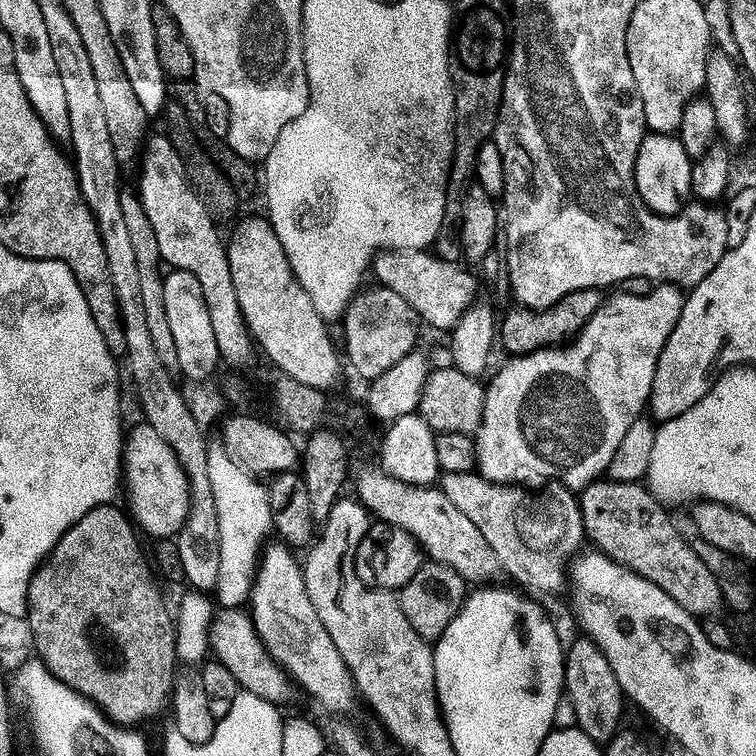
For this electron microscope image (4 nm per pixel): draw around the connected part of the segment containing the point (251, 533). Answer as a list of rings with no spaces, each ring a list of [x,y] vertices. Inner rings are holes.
[[[213,443],[208,454],[210,485],[214,506],[217,507],[218,534],[221,540],[221,562],[214,596],[220,608],[240,608],[249,599],[262,545],[269,539],[268,532],[273,531],[271,498],[269,489],[247,468],[241,468],[228,455],[228,449],[223,443]]]

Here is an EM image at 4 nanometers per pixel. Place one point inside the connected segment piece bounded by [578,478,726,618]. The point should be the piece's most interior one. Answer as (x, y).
(625, 521)

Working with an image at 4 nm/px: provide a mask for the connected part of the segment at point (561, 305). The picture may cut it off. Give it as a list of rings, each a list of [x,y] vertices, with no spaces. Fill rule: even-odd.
[[[583,288],[568,292],[558,302],[548,308],[539,310],[512,306],[498,324],[498,344],[512,356],[525,356],[527,352],[537,352],[539,348],[559,346],[577,336],[586,326],[586,322],[600,309],[606,299],[605,293],[599,288]]]

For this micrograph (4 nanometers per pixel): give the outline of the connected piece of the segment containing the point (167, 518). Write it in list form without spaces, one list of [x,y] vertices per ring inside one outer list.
[[[139,422],[127,433],[122,453],[122,484],[128,487],[131,517],[152,536],[175,537],[187,520],[189,510],[188,476],[174,450],[148,423]]]

